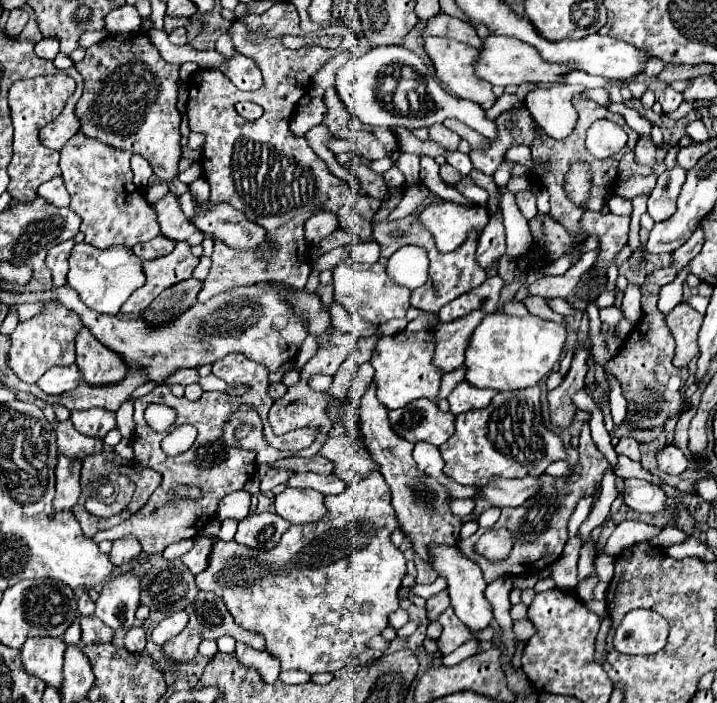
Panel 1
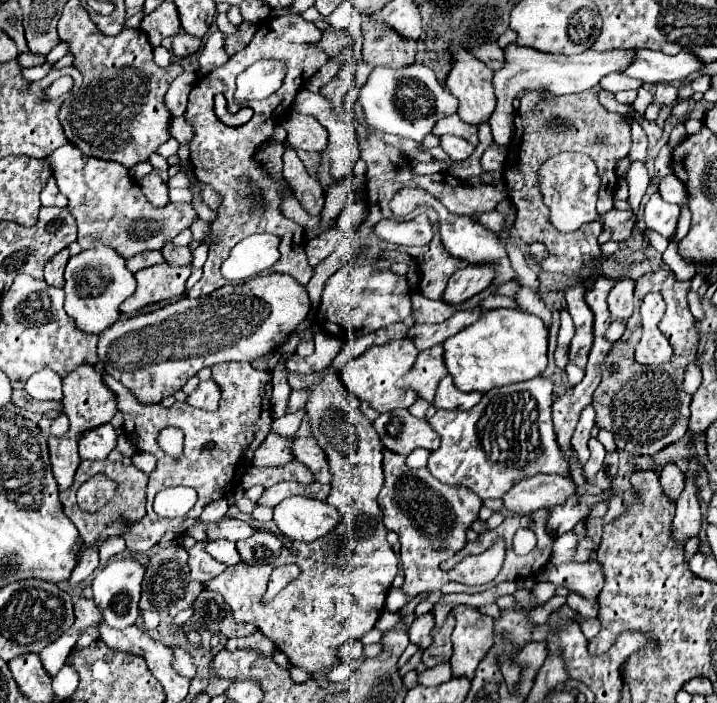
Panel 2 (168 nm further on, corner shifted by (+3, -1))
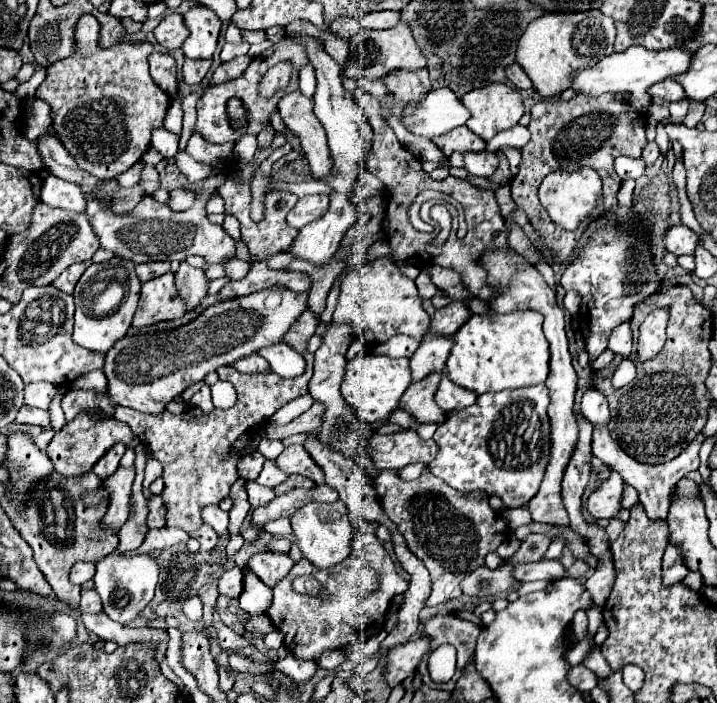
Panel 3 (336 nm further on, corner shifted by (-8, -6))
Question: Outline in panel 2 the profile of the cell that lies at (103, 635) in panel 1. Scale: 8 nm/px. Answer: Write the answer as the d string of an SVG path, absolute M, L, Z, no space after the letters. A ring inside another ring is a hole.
M78 598L74 602L74 616L76 616L74 626L78 630L86 630L90 626L96 626L96 622L102 620L102 614L96 608L96 604L94 604L92 598Z

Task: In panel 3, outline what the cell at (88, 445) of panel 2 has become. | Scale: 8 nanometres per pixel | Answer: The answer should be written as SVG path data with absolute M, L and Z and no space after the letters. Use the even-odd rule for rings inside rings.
M117 443L115 447L111 447L111 451L107 451L107 455L103 455L103 457L95 463L93 473L97 473L101 479L107 479L109 475L113 475L113 473L117 471L117 467L119 467L119 461L121 461L125 449L127 449L127 447L125 447L123 443Z

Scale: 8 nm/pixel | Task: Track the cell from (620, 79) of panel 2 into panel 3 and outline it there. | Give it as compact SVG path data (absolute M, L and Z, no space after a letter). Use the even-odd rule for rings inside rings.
M665 79L665 81L661 81L661 83L651 85L649 95L651 95L651 97L659 97L659 99L663 99L663 101L667 101L667 103L685 99L683 87L681 87L679 83L675 83L675 81L671 81L671 79Z

